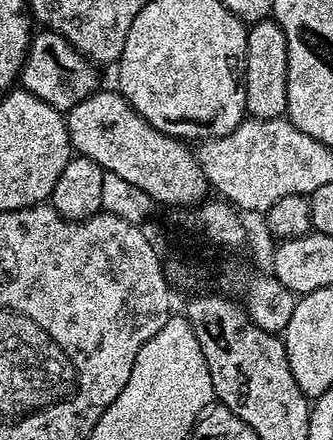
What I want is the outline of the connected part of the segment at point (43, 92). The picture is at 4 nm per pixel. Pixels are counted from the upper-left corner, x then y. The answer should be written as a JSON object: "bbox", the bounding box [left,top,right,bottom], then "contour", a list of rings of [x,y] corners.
{"bbox":[19,31,100,114],"contour":[[[40,31],[28,43],[24,66],[20,69],[19,84],[34,94],[42,103],[50,103],[58,112],[68,114],[82,99],[97,92],[100,81],[97,66],[81,55],[62,35]]]}

